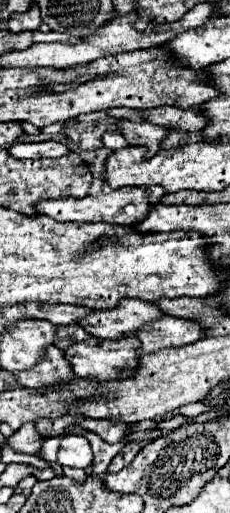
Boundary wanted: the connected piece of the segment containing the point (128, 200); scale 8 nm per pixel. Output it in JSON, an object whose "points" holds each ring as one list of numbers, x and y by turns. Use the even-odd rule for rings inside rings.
{"points":[[93,179,89,193,83,199,77,197,59,197,59,199,41,199,37,201,37,213,49,215,55,221,77,221,77,223,109,223,109,225,133,225,145,217,151,205,157,205,165,195,163,187,125,187,113,189,103,179]]}

